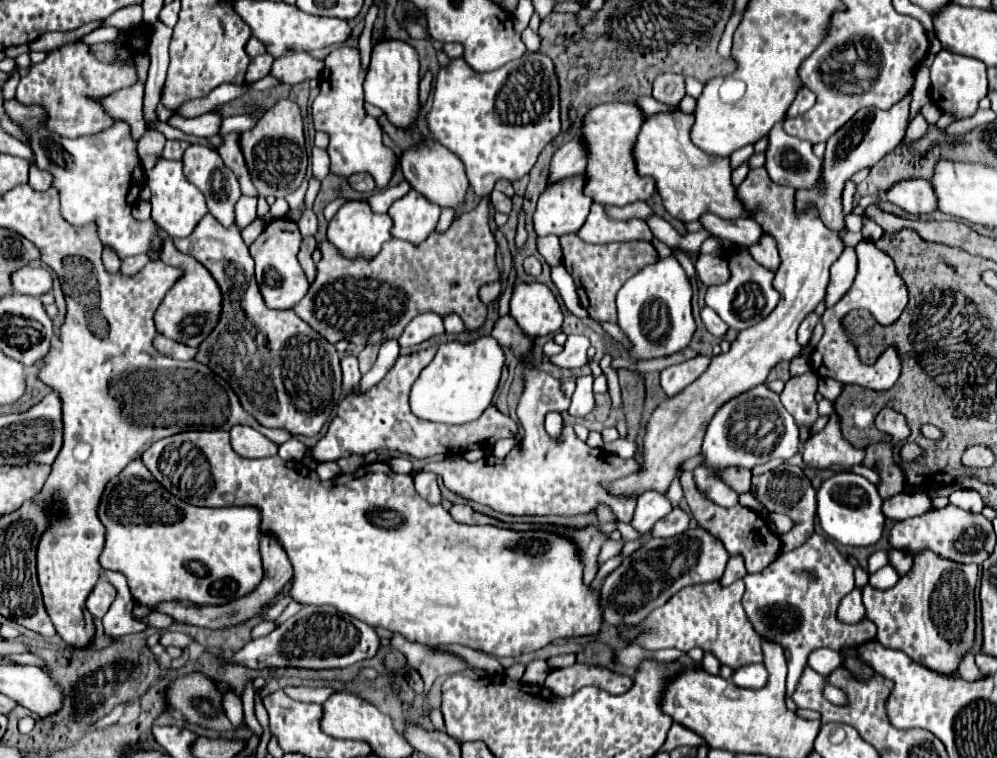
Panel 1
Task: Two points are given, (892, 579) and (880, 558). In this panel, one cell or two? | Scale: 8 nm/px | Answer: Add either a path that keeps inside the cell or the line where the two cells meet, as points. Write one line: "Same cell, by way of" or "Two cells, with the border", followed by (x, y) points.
Two cells, with the border (869, 574), (876, 573), (878, 569), (881, 569), (882, 567), (885, 567), (889, 564)

